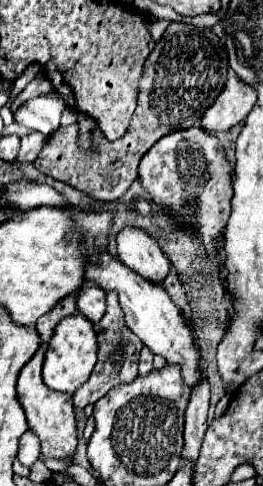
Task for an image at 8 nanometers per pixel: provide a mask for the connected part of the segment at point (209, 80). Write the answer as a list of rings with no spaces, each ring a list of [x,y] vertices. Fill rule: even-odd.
[[[171,23],[167,27],[167,31],[163,33],[161,41],[157,41],[155,49],[151,51],[145,67],[143,67],[143,79],[141,79],[141,93],[139,93],[139,103],[137,109],[133,113],[133,119],[129,123],[127,133],[123,135],[123,141],[107,141],[103,137],[103,133],[99,129],[95,129],[95,137],[93,141],[97,143],[97,147],[93,151],[81,151],[77,145],[77,125],[69,125],[69,127],[61,127],[55,135],[51,135],[45,143],[45,147],[41,149],[41,153],[37,155],[37,159],[33,161],[33,165],[43,173],[43,175],[51,175],[57,181],[63,181],[99,201],[117,201],[127,189],[129,185],[137,179],[137,165],[141,161],[141,157],[165,135],[179,131],[179,129],[189,129],[195,123],[201,121],[201,117],[205,115],[205,111],[215,103],[217,95],[223,91],[225,81],[227,81],[227,51],[221,43],[221,39],[211,31],[211,29],[199,29],[193,25],[185,25],[185,23]]]

